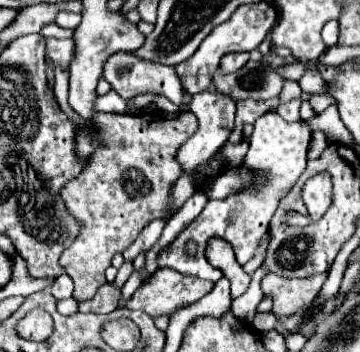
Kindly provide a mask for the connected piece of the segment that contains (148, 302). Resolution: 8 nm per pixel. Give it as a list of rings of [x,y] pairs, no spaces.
[[[159,268],[125,302],[129,310],[145,310],[151,318],[169,316],[213,290],[213,282],[183,276],[171,268]]]

